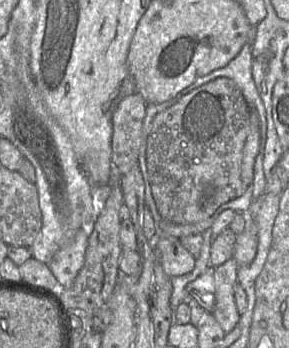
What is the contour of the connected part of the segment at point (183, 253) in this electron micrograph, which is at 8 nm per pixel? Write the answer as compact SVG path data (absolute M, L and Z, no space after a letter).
M173 236L159 237L156 248L159 262L169 277L182 276L194 269L196 259L182 246L180 239Z

